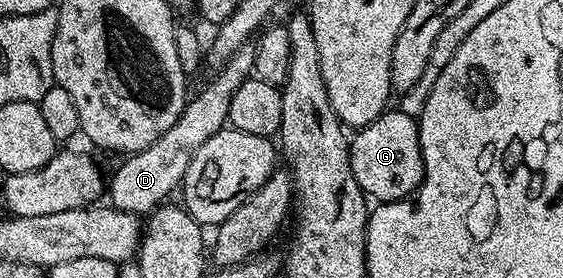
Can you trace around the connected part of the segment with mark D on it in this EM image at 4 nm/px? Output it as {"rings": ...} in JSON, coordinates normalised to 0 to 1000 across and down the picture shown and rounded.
{"rings":[[[446,169],[425,173],[389,248],[391,259],[355,335],[343,342],[329,371],[323,410],[295,482],[288,482],[266,525],[249,547],[222,558],[220,576],[195,633],[188,662],[188,705],[197,745],[218,763],[236,763],[245,781],[268,770],[300,716],[306,687],[318,680],[327,655],[327,629],[361,518],[385,489],[405,446],[409,353],[416,353],[423,309],[437,295],[453,263],[455,194]]]}

